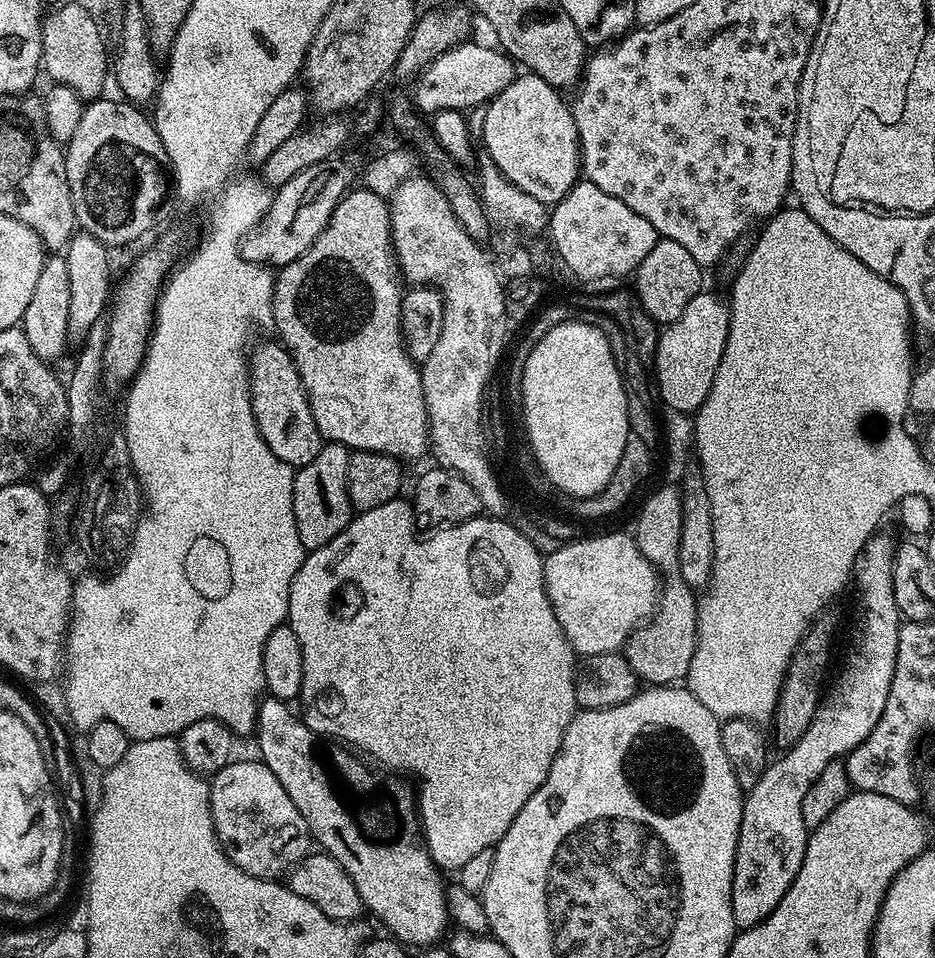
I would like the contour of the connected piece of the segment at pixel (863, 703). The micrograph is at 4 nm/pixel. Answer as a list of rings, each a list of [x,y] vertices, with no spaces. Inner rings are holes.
[[[877,534],[868,539],[866,546],[858,554],[856,564],[852,568],[854,588],[856,584],[856,613],[852,616],[852,637],[848,640],[844,665],[841,666],[836,681],[834,676],[830,687],[823,693],[816,708],[816,716],[802,734],[802,738],[798,738],[798,742],[791,748],[781,751],[781,756],[768,764],[758,784],[746,792],[732,879],[732,909],[737,929],[754,927],[775,910],[778,902],[782,902],[806,854],[810,829],[804,821],[804,799],[810,786],[819,778],[822,770],[826,770],[826,766],[830,766],[837,758],[847,757],[859,744],[866,742],[866,738],[870,738],[870,730],[878,726],[882,710],[886,710],[886,694],[890,694],[890,682],[894,678],[894,662],[898,658],[898,634],[902,623],[898,602],[894,602],[896,546],[895,539]]]

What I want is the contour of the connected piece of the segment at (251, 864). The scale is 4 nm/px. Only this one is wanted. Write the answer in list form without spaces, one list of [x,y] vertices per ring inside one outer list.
[[[234,758],[222,770],[218,770],[210,778],[206,788],[206,799],[210,802],[210,814],[212,825],[216,831],[216,840],[220,843],[220,849],[246,874],[263,880],[276,880],[293,868],[299,860],[304,860],[310,854],[314,841],[308,833],[306,818],[298,814],[298,806],[290,802],[290,794],[282,790],[282,782],[274,778],[274,773],[264,765],[263,760],[240,760]]]

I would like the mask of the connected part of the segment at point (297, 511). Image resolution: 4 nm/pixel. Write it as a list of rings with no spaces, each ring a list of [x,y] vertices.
[[[325,443],[318,450],[318,458],[299,468],[294,475],[294,518],[305,550],[326,546],[352,521],[354,509],[348,497],[349,455],[345,444]]]

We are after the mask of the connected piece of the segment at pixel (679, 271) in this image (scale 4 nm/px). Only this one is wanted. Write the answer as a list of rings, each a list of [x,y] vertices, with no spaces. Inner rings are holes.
[[[660,238],[657,239],[654,250],[642,258],[635,270],[634,295],[650,319],[656,321],[657,325],[667,326],[674,322],[674,318],[678,318],[678,314],[682,314],[682,310],[686,310],[686,302],[701,292],[703,275],[705,273],[700,264],[694,262],[694,257],[679,242]]]

